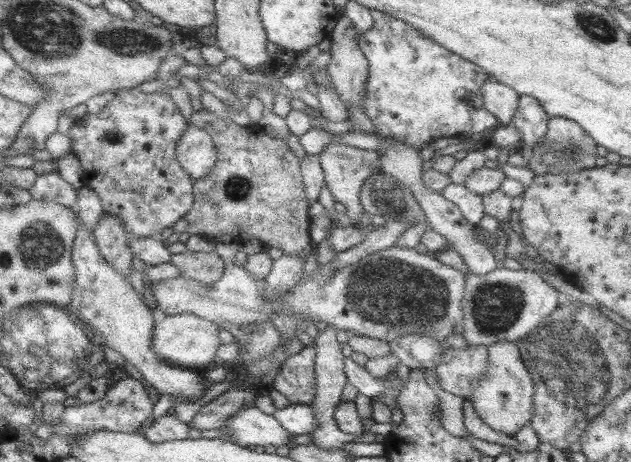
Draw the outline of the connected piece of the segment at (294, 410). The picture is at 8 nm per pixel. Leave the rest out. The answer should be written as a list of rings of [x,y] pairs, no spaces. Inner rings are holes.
[[[291,403],[284,409],[276,410],[274,416],[292,435],[314,435],[320,429],[320,420],[313,405]]]

